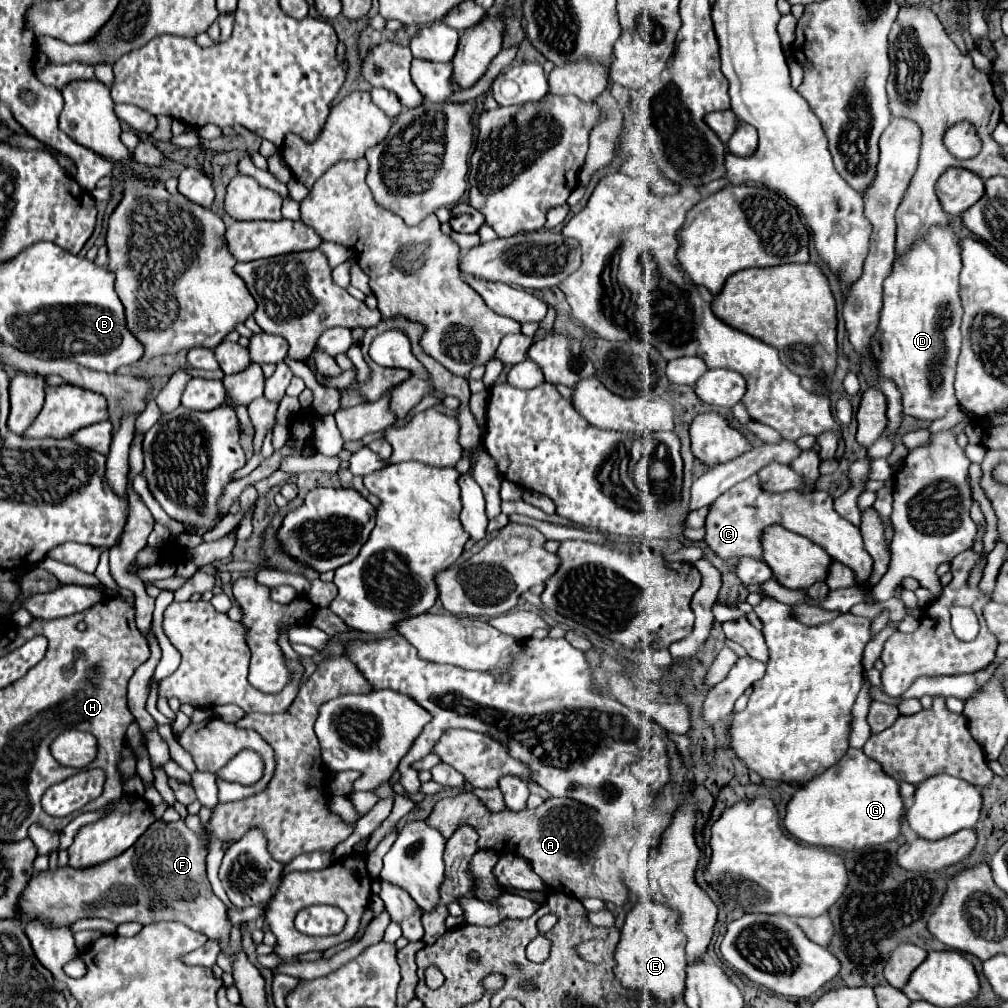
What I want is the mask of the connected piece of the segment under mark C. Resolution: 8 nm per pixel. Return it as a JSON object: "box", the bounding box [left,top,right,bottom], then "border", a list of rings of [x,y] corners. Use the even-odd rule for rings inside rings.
{"box":[705,474,873,584],"border":[[[757,474],[749,476],[747,480],[739,482],[733,488],[729,488],[729,492],[721,494],[711,504],[707,518],[705,518],[705,530],[707,530],[705,542],[721,560],[743,558],[743,556],[763,560],[761,534],[771,524],[781,524],[783,528],[797,532],[801,536],[807,536],[809,540],[821,544],[829,552],[831,558],[853,568],[859,584],[865,582],[865,578],[869,576],[869,572],[873,568],[873,560],[863,548],[863,538],[861,538],[859,528],[849,524],[845,518],[841,518],[833,510],[833,498],[827,492],[813,490],[813,492],[801,494],[797,490],[789,490],[789,492],[781,492],[781,494],[773,494],[773,492],[769,494],[767,490],[761,490]],[[803,518],[813,518],[813,526],[791,526]]]}

